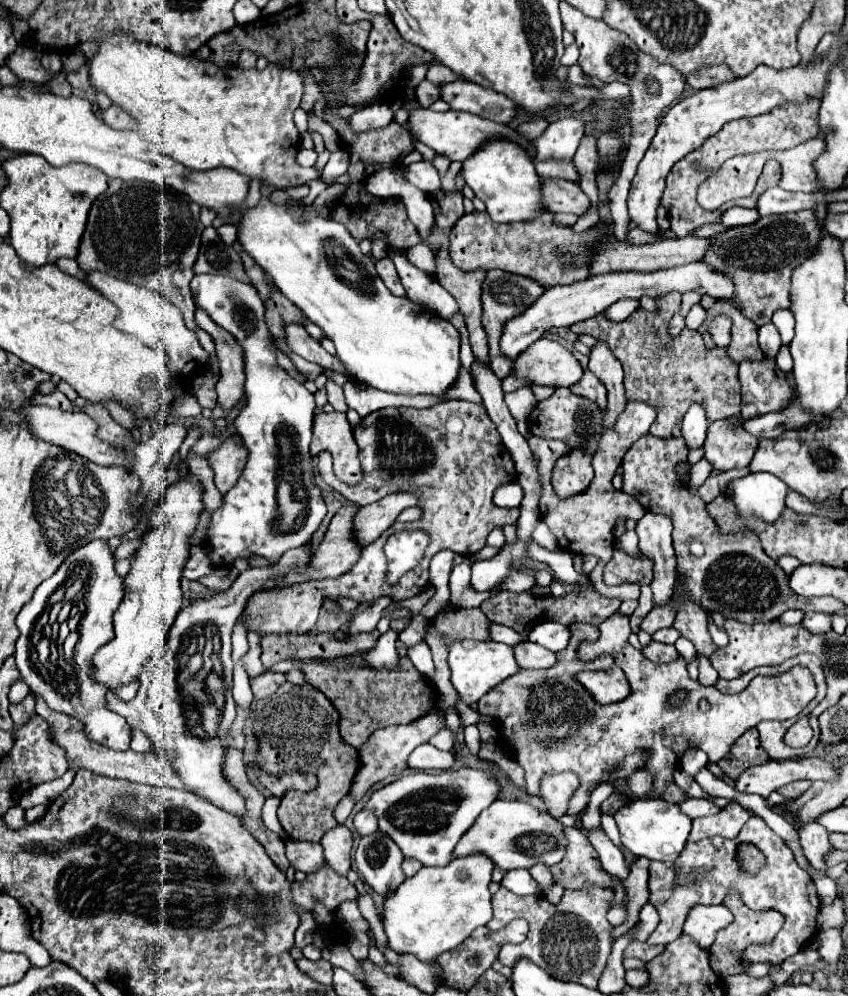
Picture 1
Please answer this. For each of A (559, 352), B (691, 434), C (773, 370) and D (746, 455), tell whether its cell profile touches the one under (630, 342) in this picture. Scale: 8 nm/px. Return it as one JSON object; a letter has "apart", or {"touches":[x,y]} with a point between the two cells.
{"A":"apart","B":{"touches":[690,406]},"C":{"touches":[740,389]},"D":{"touches":[718,419]}}

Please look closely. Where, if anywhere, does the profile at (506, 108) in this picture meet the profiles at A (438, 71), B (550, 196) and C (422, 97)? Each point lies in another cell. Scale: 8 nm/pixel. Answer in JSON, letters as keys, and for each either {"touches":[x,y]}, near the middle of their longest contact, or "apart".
{"A":{"touches":[448,81]},"B":"apart","C":{"touches":[438,91]}}

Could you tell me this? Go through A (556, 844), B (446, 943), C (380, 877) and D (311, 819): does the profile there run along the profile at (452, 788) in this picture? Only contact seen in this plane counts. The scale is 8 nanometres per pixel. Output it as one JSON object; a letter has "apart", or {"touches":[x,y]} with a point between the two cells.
{"A":{"touches":[470,826]},"B":{"touches":[437,865]},"C":{"touches":[393,840]},"D":"apart"}

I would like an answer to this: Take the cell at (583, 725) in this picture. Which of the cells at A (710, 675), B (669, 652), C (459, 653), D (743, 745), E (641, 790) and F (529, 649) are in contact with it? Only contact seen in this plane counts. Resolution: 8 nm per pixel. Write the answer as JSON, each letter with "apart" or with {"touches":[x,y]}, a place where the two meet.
{"A":{"touches":[703,683]},"B":{"touches":[654,662]},"C":{"touches":[496,685]},"D":{"touches":[740,735]},"E":{"touches":[652,779]},"F":{"touches":[541,668]}}

